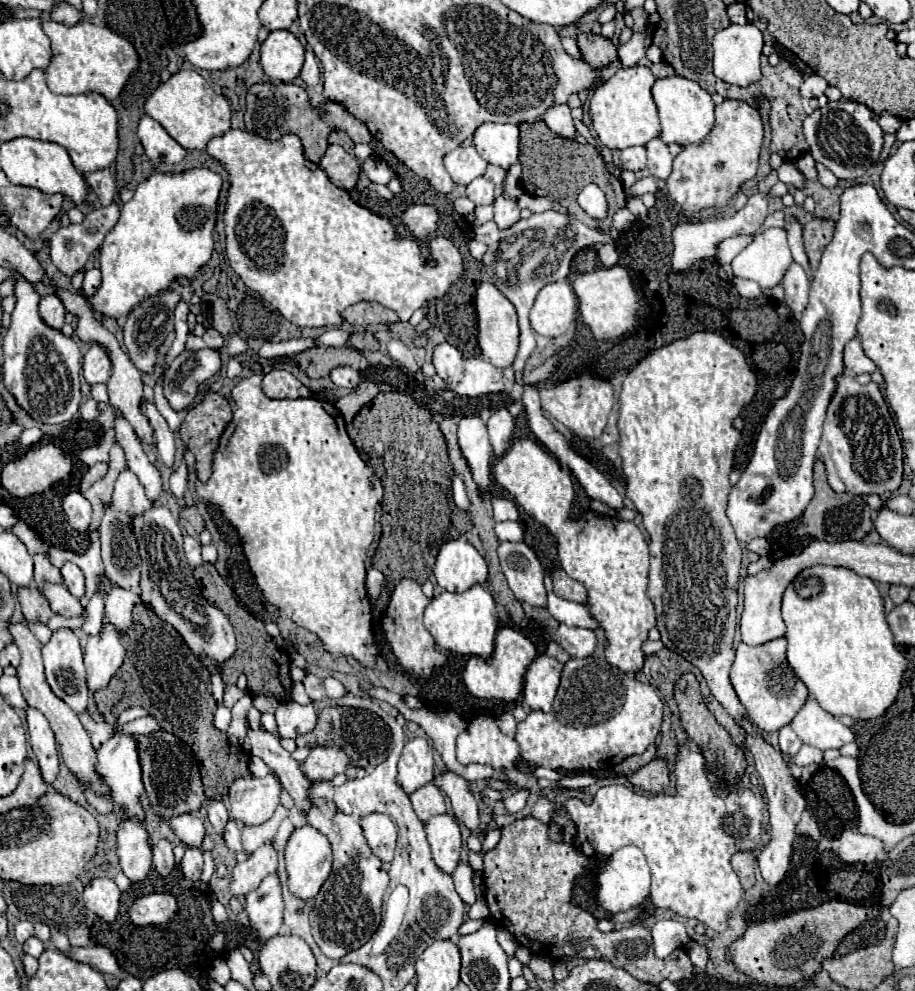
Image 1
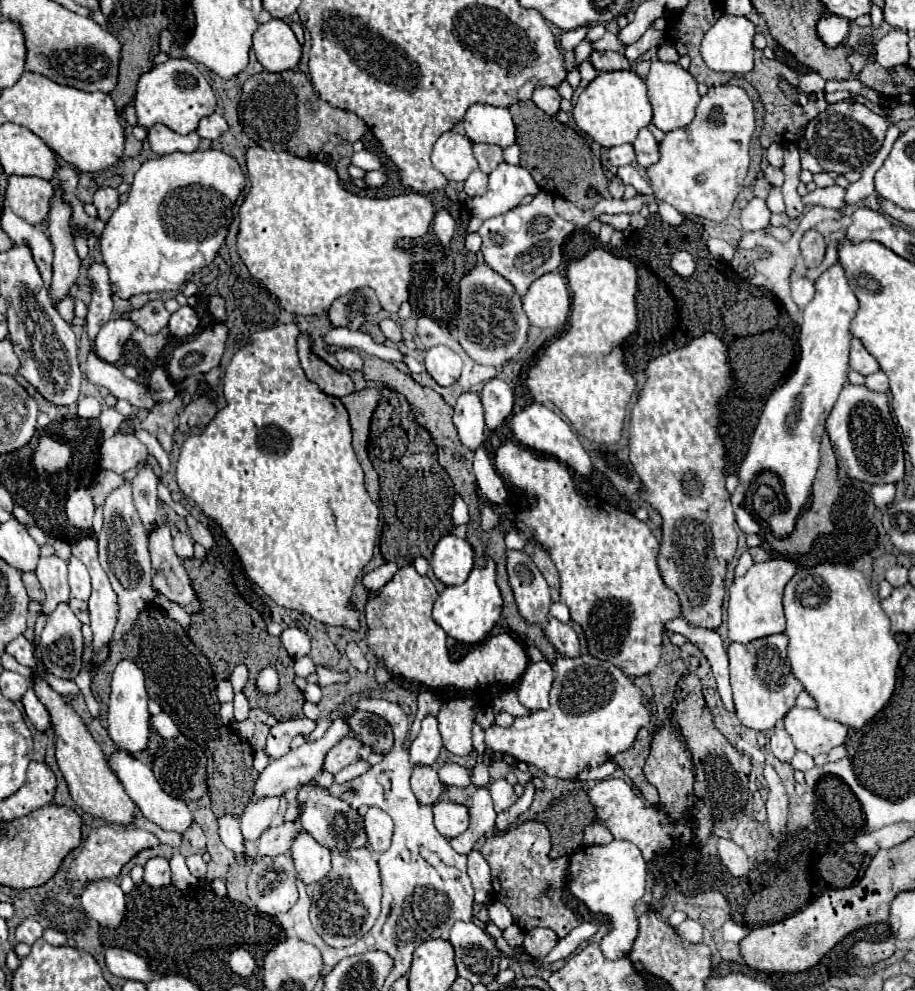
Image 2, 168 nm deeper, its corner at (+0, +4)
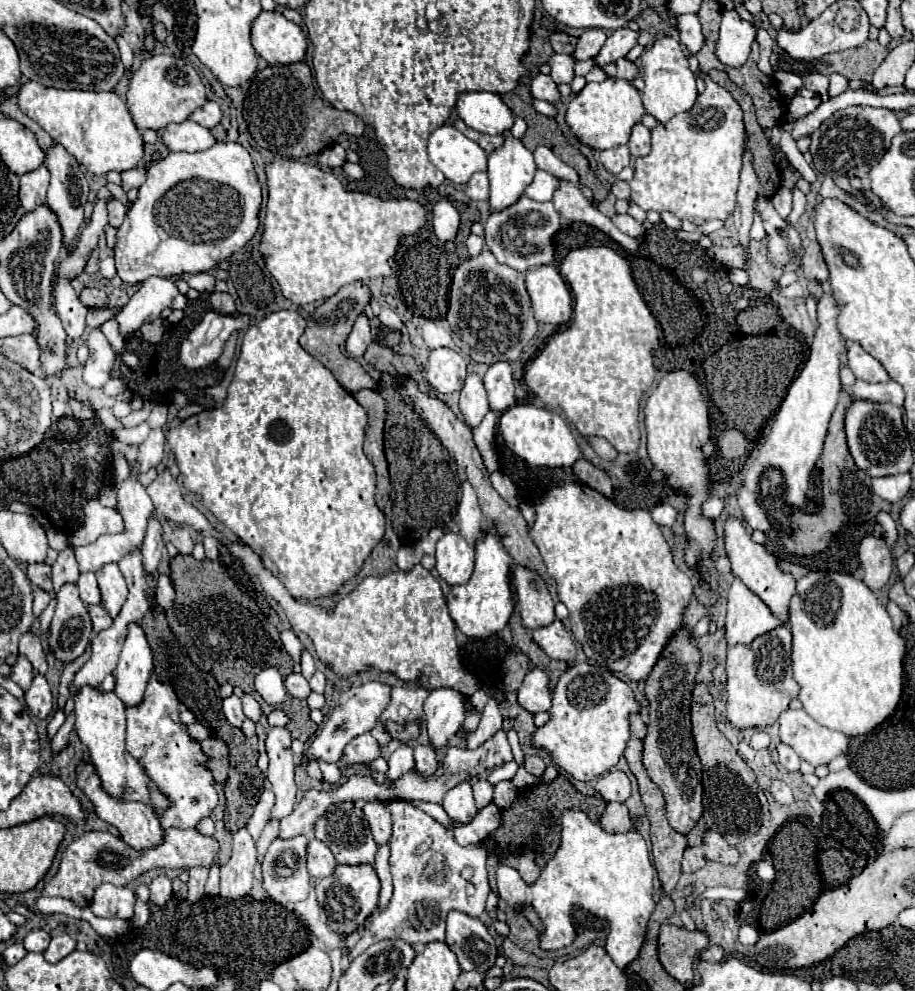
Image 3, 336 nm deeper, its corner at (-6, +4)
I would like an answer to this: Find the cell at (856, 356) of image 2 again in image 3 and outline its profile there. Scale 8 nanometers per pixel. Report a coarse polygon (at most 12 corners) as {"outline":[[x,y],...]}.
{"outline":[[856,342],[848,366],[860,380],[888,382],[884,366]]}

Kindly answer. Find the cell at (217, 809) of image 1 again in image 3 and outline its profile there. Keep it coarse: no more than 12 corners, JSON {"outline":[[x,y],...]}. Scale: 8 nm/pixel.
{"outline":[[246,828],[234,832],[230,862],[220,867],[220,896],[246,896],[256,864]]}

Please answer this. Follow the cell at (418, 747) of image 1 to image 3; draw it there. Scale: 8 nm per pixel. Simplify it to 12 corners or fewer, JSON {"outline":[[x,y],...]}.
{"outline":[[428,694],[424,722],[432,748],[442,750],[464,722],[464,696]]}

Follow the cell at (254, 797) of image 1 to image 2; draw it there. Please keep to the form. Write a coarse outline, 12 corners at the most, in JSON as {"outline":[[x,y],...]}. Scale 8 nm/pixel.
{"outline":[[336,716],[320,740],[272,760],[254,796],[282,796],[312,782],[326,754],[350,734]]}

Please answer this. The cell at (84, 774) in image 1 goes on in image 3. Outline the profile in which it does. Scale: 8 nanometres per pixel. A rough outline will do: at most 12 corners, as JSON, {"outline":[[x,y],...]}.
{"outline":[[94,764],[76,766],[76,786],[98,818],[134,850],[162,842],[156,814],[142,802],[114,800]]}

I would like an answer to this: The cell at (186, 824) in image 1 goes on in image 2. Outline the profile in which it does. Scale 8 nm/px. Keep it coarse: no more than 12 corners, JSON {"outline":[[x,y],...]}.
{"outline":[[126,750],[108,758],[140,812],[184,832],[192,812],[162,790],[146,760]]}

